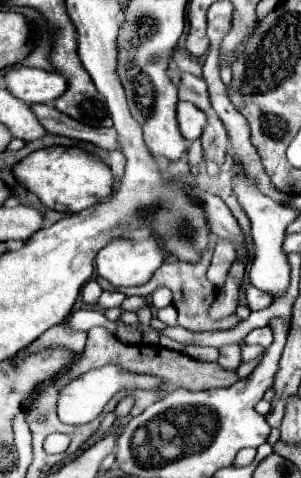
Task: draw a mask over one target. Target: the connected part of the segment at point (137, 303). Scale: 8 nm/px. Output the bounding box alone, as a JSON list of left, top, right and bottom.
[121,296,147,312]

